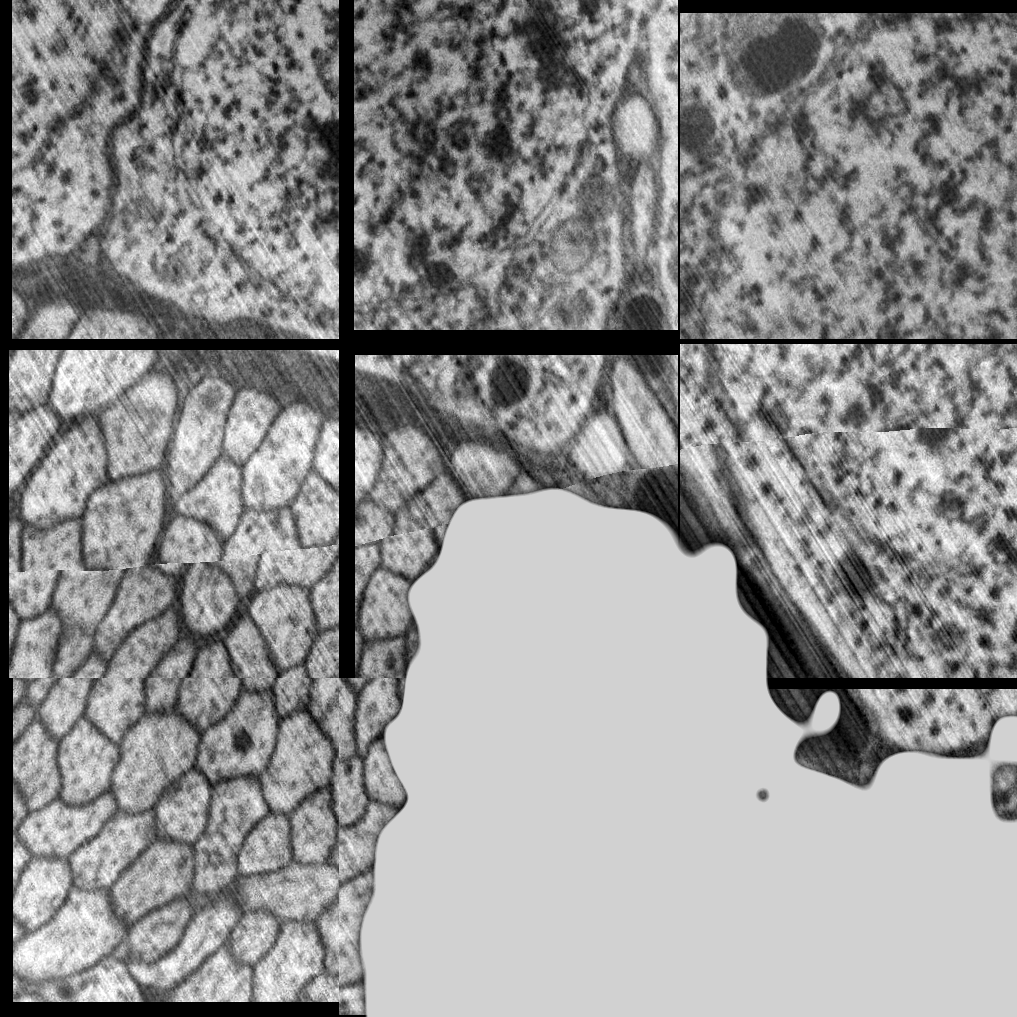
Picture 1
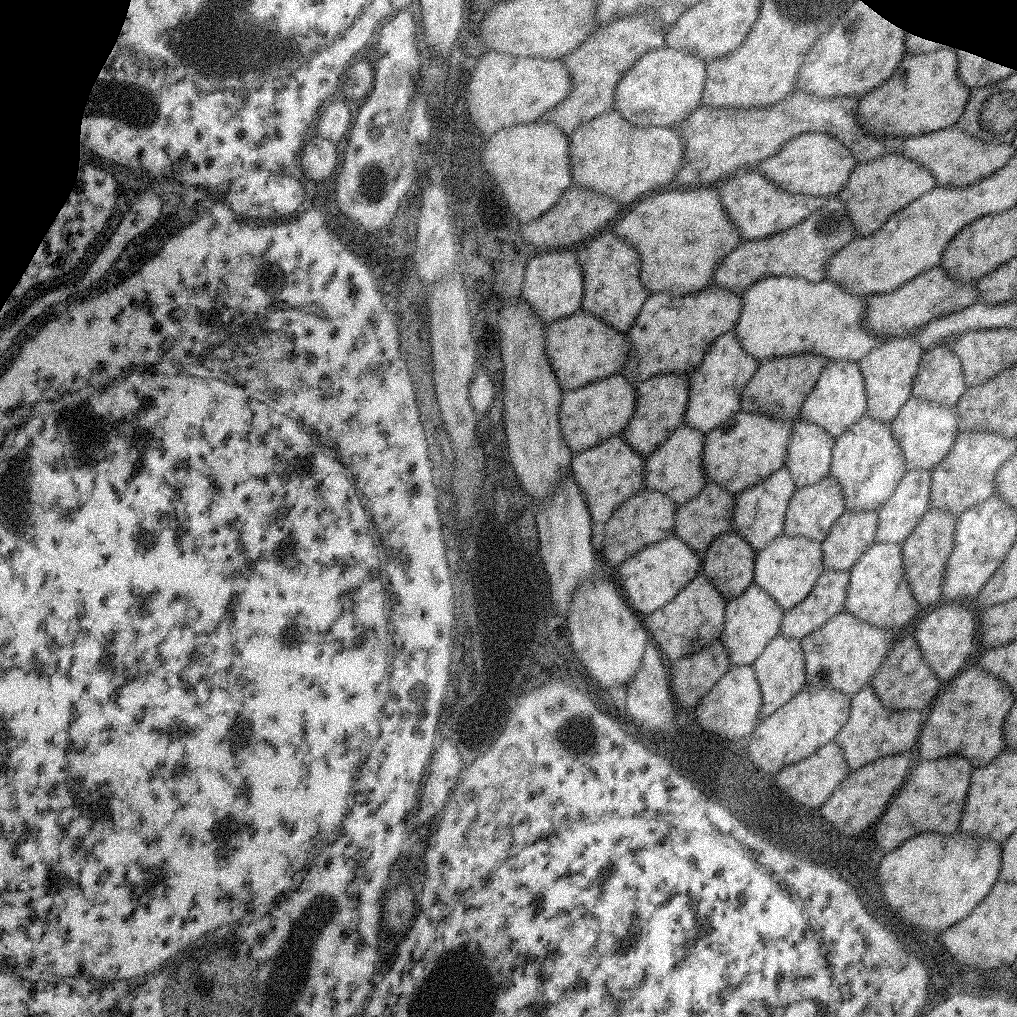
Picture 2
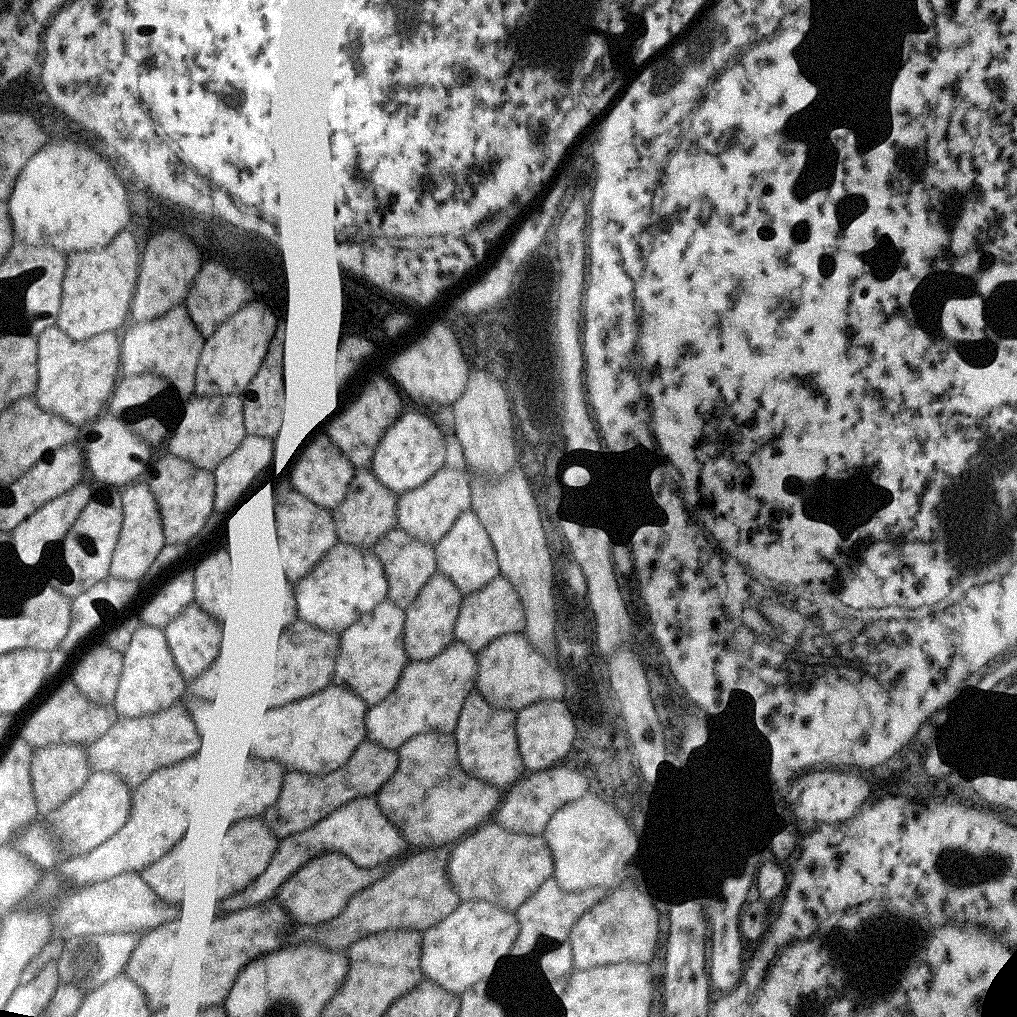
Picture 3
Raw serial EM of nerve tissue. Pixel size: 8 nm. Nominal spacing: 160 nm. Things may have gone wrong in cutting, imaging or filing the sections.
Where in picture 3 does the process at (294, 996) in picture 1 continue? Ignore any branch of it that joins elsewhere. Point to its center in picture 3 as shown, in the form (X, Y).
(95, 815)

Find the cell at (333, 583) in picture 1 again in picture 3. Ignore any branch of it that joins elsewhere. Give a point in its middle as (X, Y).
(235, 474)

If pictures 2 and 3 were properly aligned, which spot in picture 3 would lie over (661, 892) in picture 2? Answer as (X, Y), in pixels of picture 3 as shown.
(376, 168)

